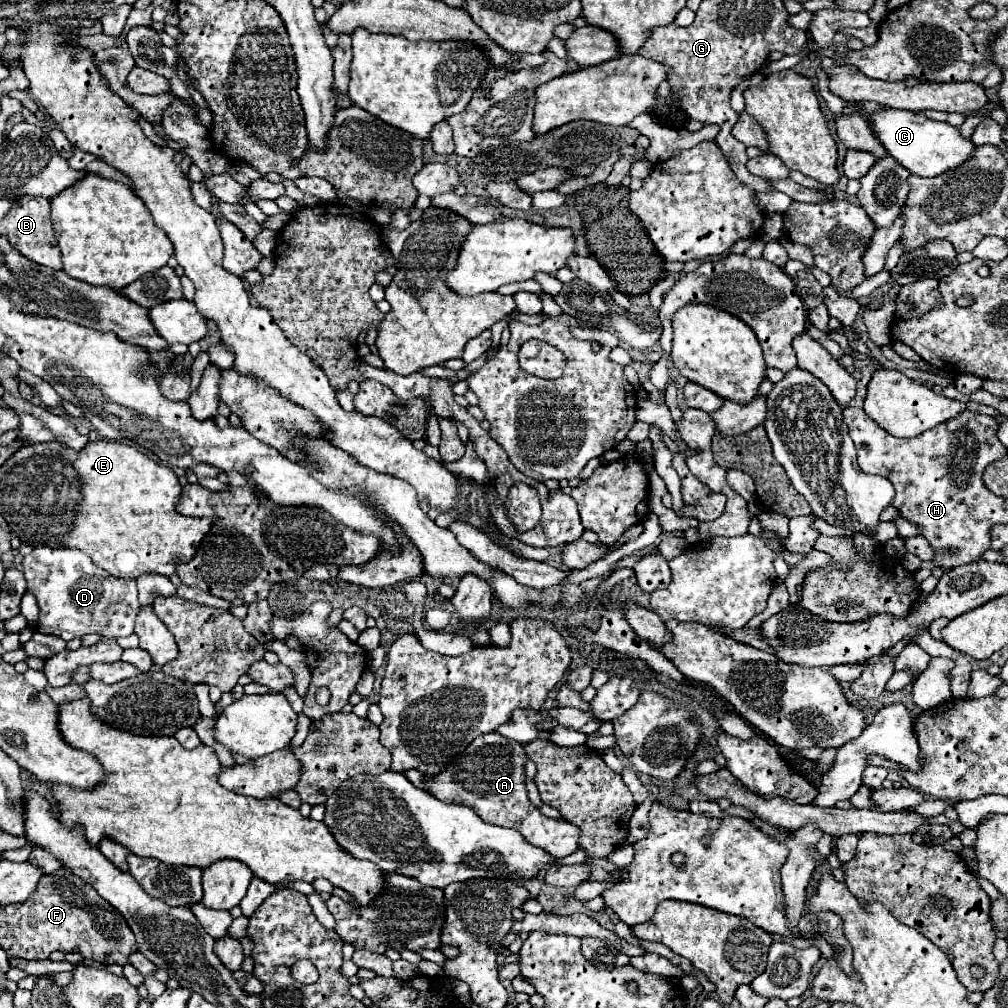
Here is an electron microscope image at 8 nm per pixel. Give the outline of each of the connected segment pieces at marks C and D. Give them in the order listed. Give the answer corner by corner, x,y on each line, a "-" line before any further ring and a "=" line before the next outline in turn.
883,109
867,121
871,131
881,141
885,151
895,157
903,167
907,167
913,175
919,177
935,177
949,169
959,167
963,161
969,159
975,145
969,139
963,139
957,127
949,123
939,123
927,119
921,111
907,111
907,109
=
35,547
23,559
27,591
37,597
39,621
37,629
45,635
57,635
65,641
97,633
103,637
125,637
133,633
135,617
141,609
137,585
131,579
119,579
95,567
83,551

